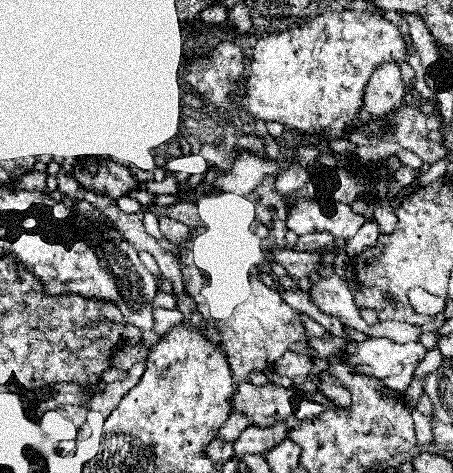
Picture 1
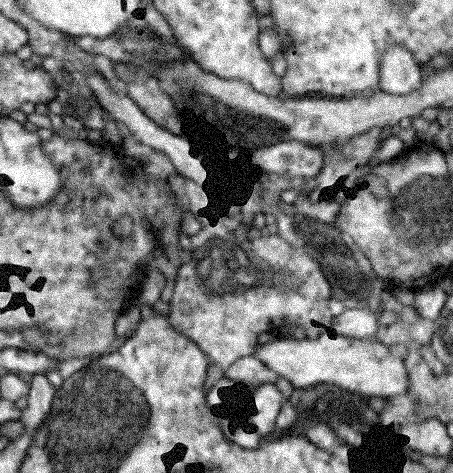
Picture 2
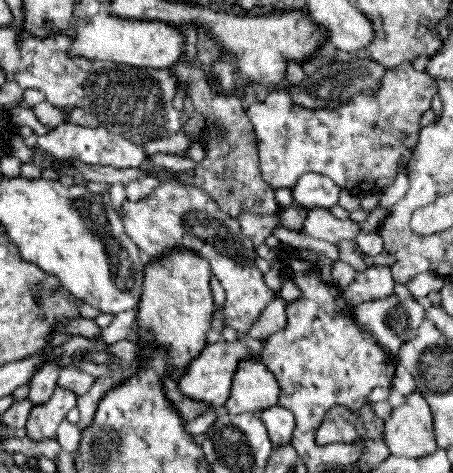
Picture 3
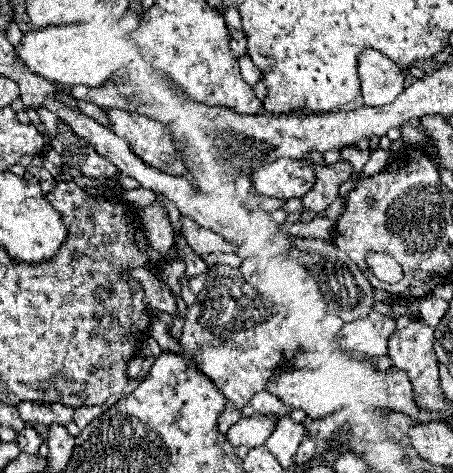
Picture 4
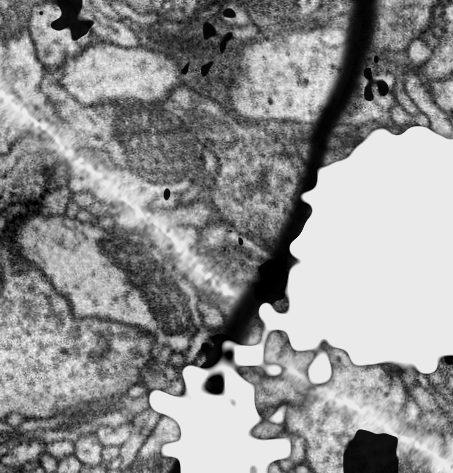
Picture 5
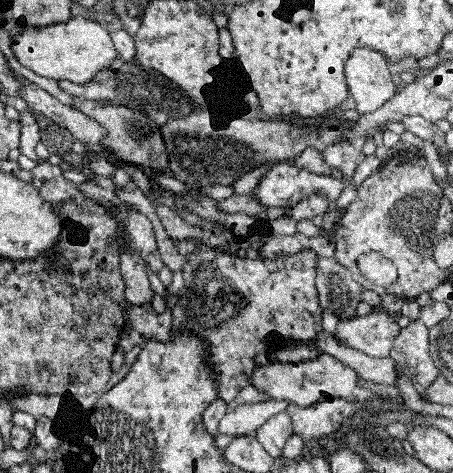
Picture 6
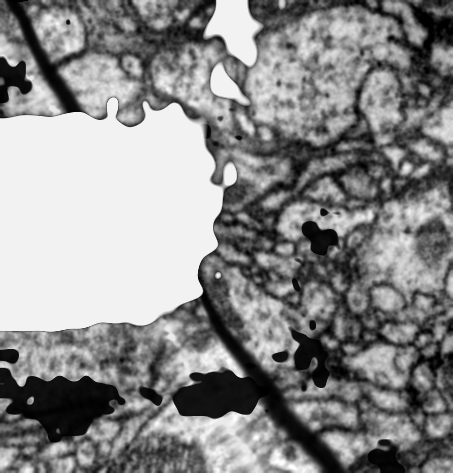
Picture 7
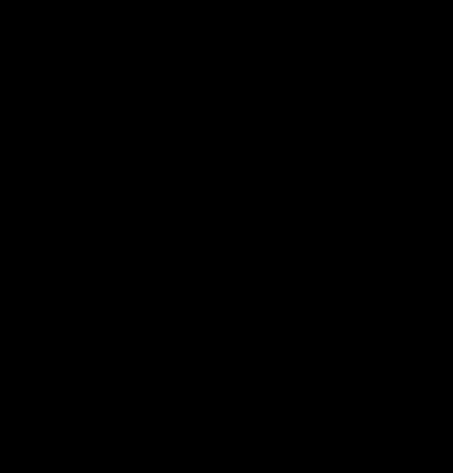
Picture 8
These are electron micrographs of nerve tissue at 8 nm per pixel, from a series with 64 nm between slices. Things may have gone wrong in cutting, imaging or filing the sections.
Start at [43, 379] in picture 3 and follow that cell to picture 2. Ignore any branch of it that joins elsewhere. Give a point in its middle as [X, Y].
[41, 395]

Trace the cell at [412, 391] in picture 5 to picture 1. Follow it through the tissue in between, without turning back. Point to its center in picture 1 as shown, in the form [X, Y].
[445, 434]

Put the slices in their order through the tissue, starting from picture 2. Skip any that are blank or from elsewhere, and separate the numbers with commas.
2, 4, 6, 7, 1, 5, 3

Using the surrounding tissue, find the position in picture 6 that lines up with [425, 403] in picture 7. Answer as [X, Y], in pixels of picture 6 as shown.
[413, 372]

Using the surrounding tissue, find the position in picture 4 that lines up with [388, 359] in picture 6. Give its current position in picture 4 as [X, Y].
[391, 355]

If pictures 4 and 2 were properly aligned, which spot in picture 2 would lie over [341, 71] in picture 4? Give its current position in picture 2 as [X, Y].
[360, 56]

